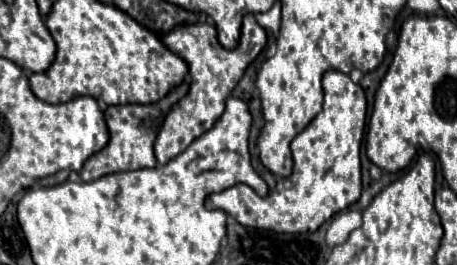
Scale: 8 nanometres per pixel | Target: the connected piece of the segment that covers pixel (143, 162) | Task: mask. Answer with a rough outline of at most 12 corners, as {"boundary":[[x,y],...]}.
{"boundary":[[189,80],[155,104],[109,106],[107,146],[81,168],[83,182],[155,168],[153,140]]}

